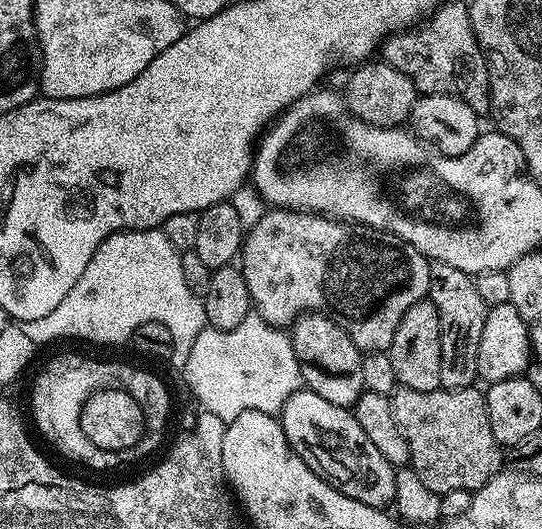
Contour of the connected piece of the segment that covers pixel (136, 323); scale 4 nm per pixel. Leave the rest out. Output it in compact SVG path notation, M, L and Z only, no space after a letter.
M161 229L148 231L118 231L99 245L96 253L92 253L92 261L84 265L84 273L80 273L80 281L68 289L68 297L48 313L48 317L39 317L37 321L21 324L25 335L32 337L38 345L54 343L57 339L87 339L90 343L122 343L133 340L134 331L144 325L144 321L160 321L160 325L168 325L172 329L174 355L179 360L186 360L192 353L192 345L196 337L207 327L206 304L203 296L192 293L188 285L184 285L184 269L182 256L178 248L168 241Z

